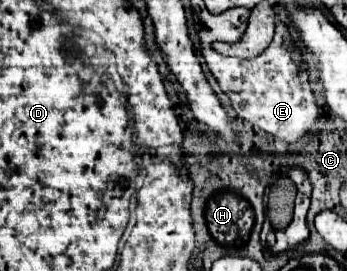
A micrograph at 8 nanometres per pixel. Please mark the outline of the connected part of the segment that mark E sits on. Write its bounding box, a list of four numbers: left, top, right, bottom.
[206,22,318,144]

